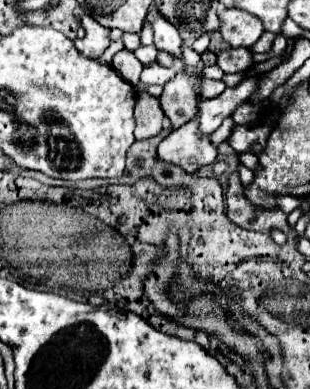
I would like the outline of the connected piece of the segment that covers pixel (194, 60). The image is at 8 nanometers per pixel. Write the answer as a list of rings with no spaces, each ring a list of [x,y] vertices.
[[[185,43],[182,44],[183,62],[188,67],[197,68],[201,63],[201,56]]]

